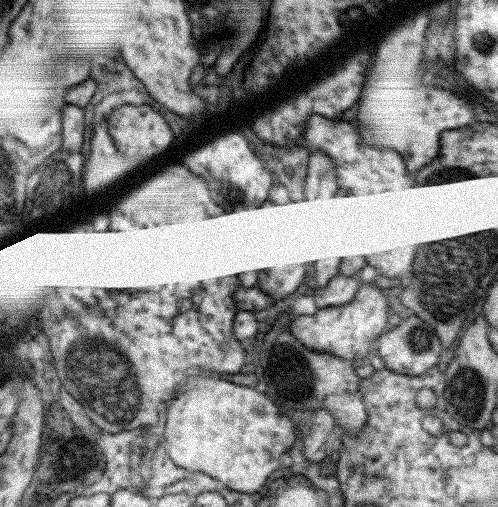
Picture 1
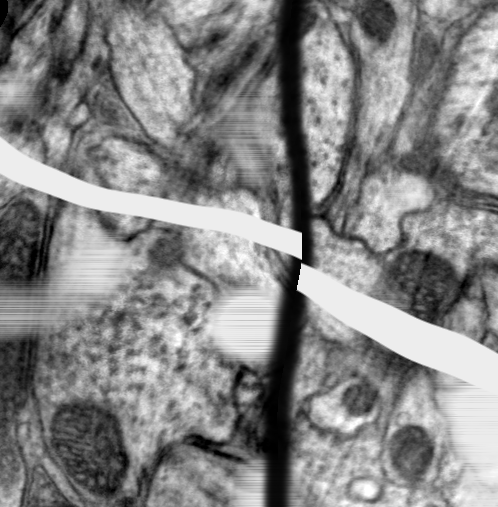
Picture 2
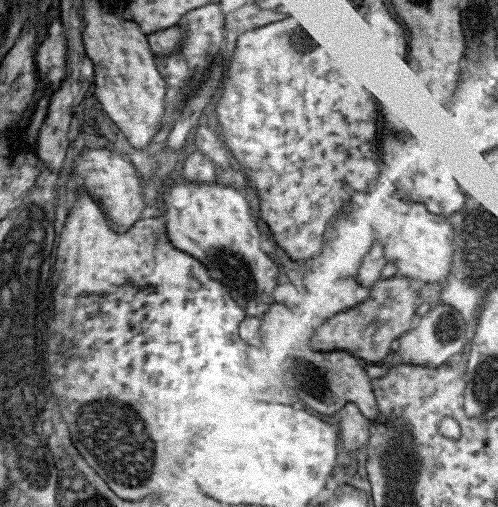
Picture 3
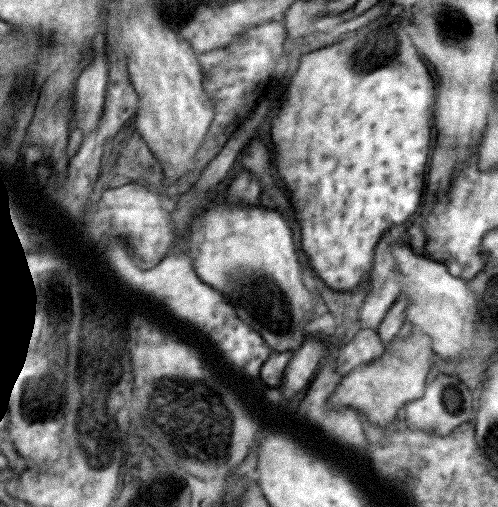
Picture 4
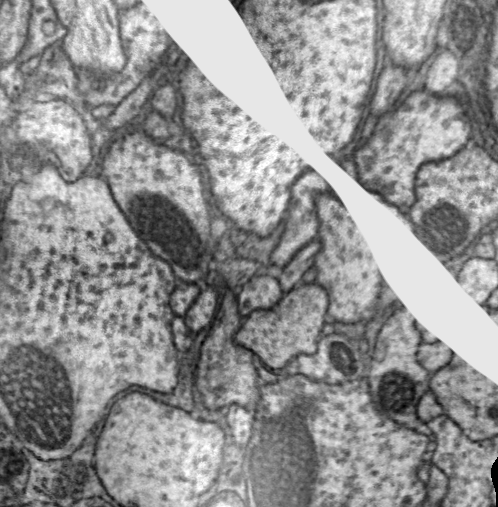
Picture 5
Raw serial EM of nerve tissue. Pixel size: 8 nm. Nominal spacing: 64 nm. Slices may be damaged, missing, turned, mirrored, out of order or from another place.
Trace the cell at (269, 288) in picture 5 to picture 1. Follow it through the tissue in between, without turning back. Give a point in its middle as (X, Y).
(342, 289)

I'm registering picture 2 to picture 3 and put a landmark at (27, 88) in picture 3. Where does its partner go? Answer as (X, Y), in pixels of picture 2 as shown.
(38, 66)

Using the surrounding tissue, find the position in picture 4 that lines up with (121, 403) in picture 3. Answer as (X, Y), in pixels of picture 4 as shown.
(197, 377)

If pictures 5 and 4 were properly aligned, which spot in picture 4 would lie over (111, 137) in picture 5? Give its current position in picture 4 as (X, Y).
(191, 211)

